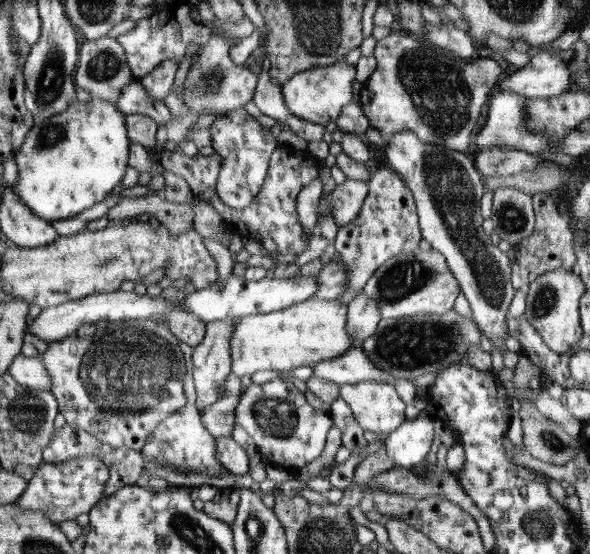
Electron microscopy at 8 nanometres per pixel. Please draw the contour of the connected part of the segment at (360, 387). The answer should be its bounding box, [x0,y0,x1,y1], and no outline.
[339,380,406,436]

